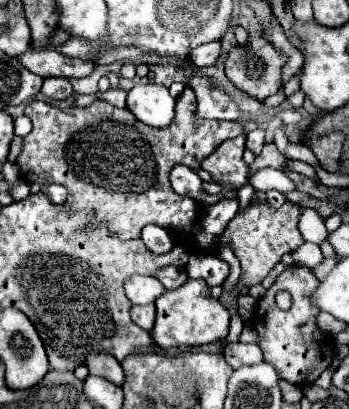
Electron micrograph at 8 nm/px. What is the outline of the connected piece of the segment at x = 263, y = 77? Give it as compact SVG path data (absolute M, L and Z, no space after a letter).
M261 34L251 36L249 44L237 46L225 60L225 74L227 78L245 94L265 100L267 96L275 94L281 88L281 66L285 64L285 54L277 52Z

